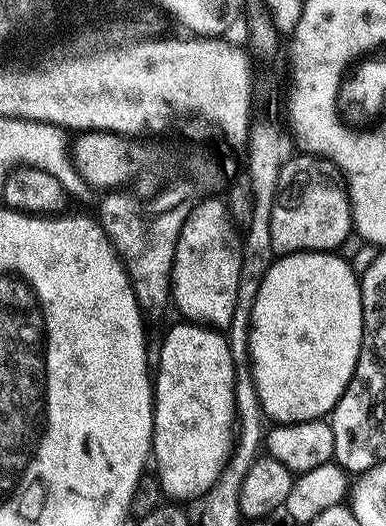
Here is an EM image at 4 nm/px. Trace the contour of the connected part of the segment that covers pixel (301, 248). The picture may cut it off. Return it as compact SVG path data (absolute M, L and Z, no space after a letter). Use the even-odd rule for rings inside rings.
M298 154L287 159L279 172L278 192L271 212L271 242L275 253L334 252L352 235L350 197L345 187L325 184L310 169L311 161Z

